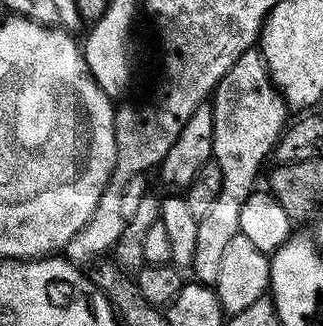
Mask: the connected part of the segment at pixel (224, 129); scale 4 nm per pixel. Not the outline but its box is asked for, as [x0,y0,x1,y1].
[190,48,290,287]

